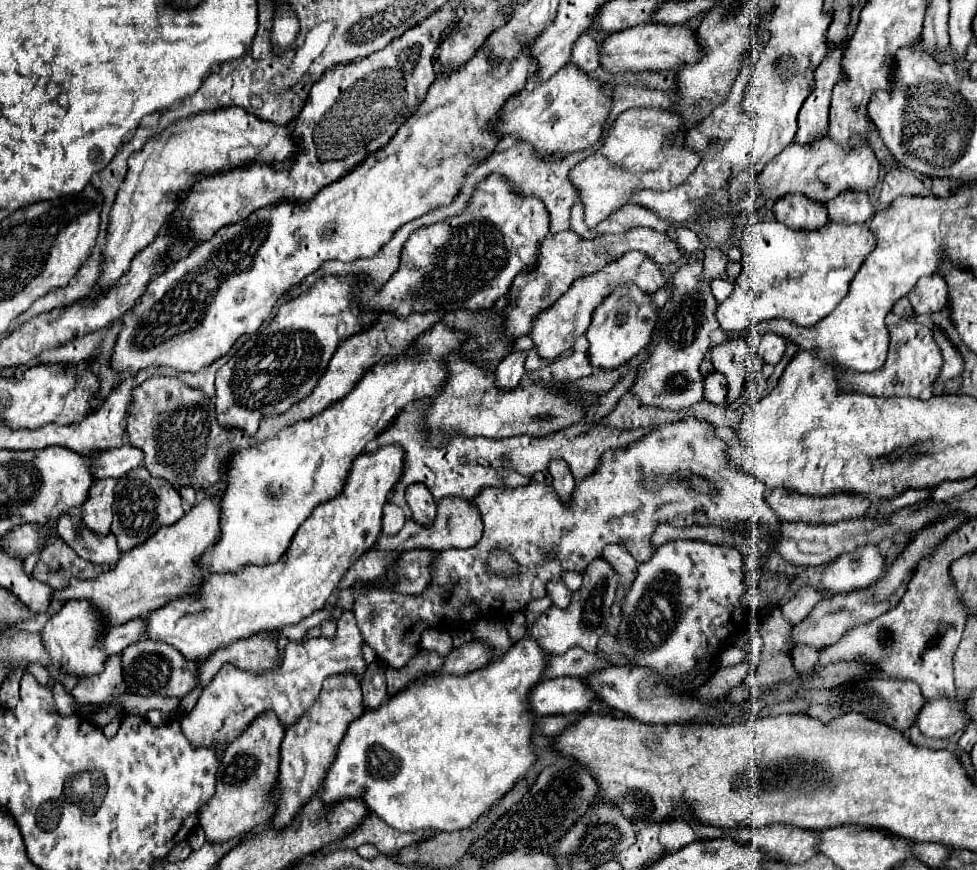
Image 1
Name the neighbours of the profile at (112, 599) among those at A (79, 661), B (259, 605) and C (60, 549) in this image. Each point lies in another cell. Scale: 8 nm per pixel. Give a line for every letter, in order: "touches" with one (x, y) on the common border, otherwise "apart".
A: touches (87, 601)
B: touches (178, 599)
C: touches (82, 579)

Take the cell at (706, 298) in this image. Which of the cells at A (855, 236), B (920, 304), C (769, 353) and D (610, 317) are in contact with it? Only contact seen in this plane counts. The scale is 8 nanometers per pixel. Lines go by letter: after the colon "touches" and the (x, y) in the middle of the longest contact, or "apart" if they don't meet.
A: touches (716, 315)
B: apart
C: apart
D: touches (654, 324)

